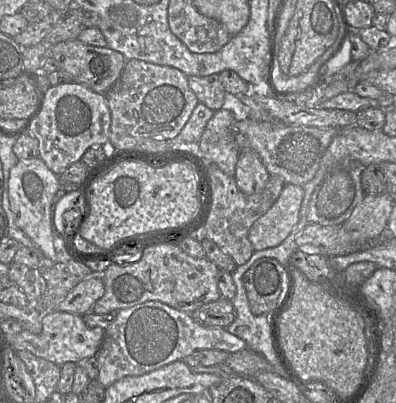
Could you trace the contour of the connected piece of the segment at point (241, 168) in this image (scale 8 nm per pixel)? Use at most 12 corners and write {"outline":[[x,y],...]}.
{"outline":[[251,149],[239,153],[238,189],[246,195],[262,191],[270,174]]}

